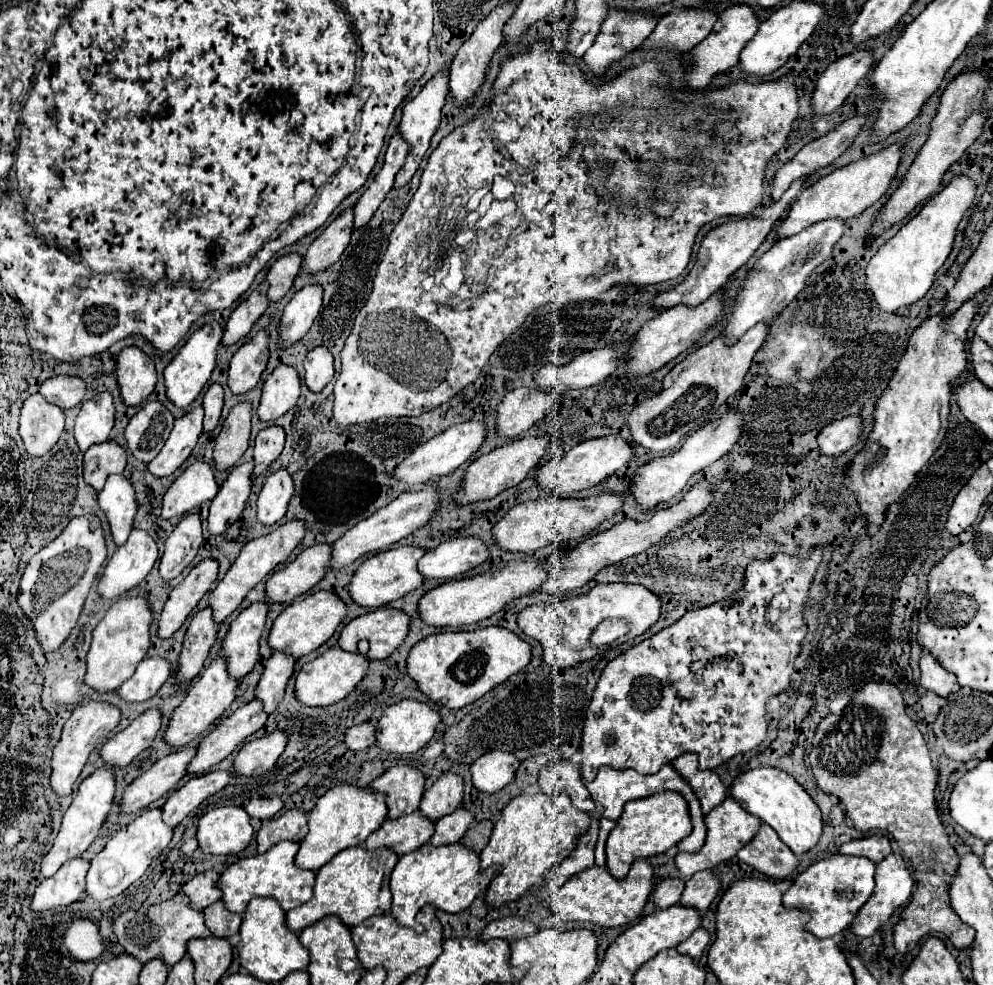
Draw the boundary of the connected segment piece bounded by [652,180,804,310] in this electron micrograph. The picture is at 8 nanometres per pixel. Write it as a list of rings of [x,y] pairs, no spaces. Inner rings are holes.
[[[796,180],[784,194],[778,202],[770,204],[760,216],[752,216],[752,218],[742,218],[742,220],[728,220],[720,226],[714,226],[702,240],[700,248],[698,248],[698,256],[696,256],[696,264],[694,268],[690,270],[690,274],[672,290],[666,290],[666,292],[658,292],[654,298],[652,298],[652,308],[654,310],[668,310],[668,308],[674,308],[678,304],[684,304],[684,306],[698,306],[702,304],[704,300],[708,300],[714,292],[718,292],[720,288],[726,286],[728,278],[748,262],[748,258],[758,250],[758,246],[764,242],[764,238],[768,236],[768,232],[774,228],[774,224],[782,218],[782,214],[786,212],[786,208],[798,198],[800,190],[802,190],[802,182],[804,180]]]

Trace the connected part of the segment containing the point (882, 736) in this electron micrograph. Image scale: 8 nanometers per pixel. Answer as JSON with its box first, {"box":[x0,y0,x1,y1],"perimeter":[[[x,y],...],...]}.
{"box":[808,682,974,952],"perimeter":[[[868,682],[868,684],[864,684],[862,690],[856,692],[856,694],[852,696],[852,702],[850,702],[840,714],[828,714],[828,716],[818,724],[816,736],[812,738],[812,748],[810,748],[810,752],[808,752],[808,762],[810,762],[810,766],[812,766],[812,772],[814,772],[814,778],[816,778],[818,786],[820,786],[820,790],[826,792],[826,794],[836,796],[836,798],[844,804],[846,816],[852,820],[854,828],[856,828],[858,832],[862,832],[862,834],[874,832],[874,830],[880,830],[880,832],[886,830],[886,832],[892,836],[892,840],[896,840],[896,844],[900,846],[902,854],[906,856],[906,860],[910,862],[910,866],[912,866],[912,870],[914,870],[916,888],[914,888],[914,894],[912,894],[910,904],[908,904],[908,906],[902,910],[902,914],[900,914],[900,922],[894,926],[894,948],[896,948],[898,952],[908,952],[908,946],[910,946],[910,944],[916,944],[920,938],[924,938],[924,936],[932,934],[932,932],[942,932],[946,938],[950,938],[950,942],[952,942],[956,948],[968,948],[968,946],[972,944],[972,940],[974,940],[974,930],[972,930],[970,926],[966,926],[966,924],[958,918],[958,914],[950,908],[950,904],[948,904],[948,890],[946,890],[946,888],[950,886],[950,882],[952,882],[952,878],[954,878],[954,874],[956,874],[956,870],[958,870],[958,854],[956,854],[954,846],[950,844],[950,838],[948,838],[948,834],[946,834],[946,830],[944,830],[944,826],[942,826],[942,822],[940,822],[940,818],[938,818],[938,810],[936,810],[936,780],[938,780],[938,772],[936,772],[936,768],[932,766],[932,760],[930,760],[930,754],[928,754],[926,740],[924,740],[922,732],[918,730],[916,722],[908,718],[908,714],[906,714],[906,710],[904,710],[904,700],[902,700],[900,690],[898,690],[894,684],[890,684],[890,682]]]}

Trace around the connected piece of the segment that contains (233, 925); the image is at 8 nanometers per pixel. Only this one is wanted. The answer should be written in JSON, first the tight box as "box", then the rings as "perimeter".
{"box":[204,900,242,938],"perimeter":[[[218,900],[218,902],[214,902],[212,906],[208,906],[204,910],[204,922],[206,922],[206,928],[210,930],[212,936],[230,938],[230,936],[238,934],[242,918],[238,914],[228,912],[224,908],[224,904]]]}

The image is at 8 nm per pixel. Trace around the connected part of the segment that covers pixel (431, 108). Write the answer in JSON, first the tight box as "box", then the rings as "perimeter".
{"box":[394,70,448,188],"perimeter":[[[442,70],[440,74],[436,74],[436,78],[432,78],[432,82],[428,82],[422,88],[422,92],[414,100],[410,100],[410,104],[404,106],[404,114],[402,114],[402,122],[398,126],[398,134],[402,136],[404,142],[408,142],[408,156],[406,156],[404,166],[396,174],[394,188],[404,188],[410,182],[410,178],[414,176],[414,172],[418,170],[426,150],[430,148],[430,138],[434,136],[434,132],[440,124],[440,110],[444,106],[446,96],[448,96],[448,72]]]}

